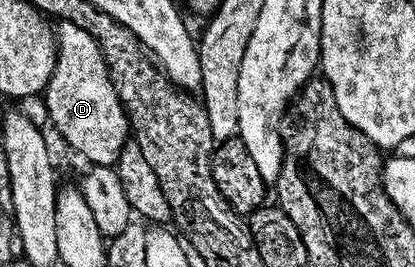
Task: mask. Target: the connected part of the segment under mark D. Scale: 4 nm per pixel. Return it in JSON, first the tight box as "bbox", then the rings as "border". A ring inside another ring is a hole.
{"bbox":[43,21,131,166],"border":[[[58,21],[55,37],[57,63],[43,91],[45,110],[49,113],[54,128],[61,133],[62,140],[71,149],[78,150],[86,158],[86,163],[113,166],[121,155],[121,149],[130,141],[131,127],[129,115],[125,113],[109,78],[105,58],[101,55],[96,40],[87,36],[83,28],[75,28],[75,24]]]}

